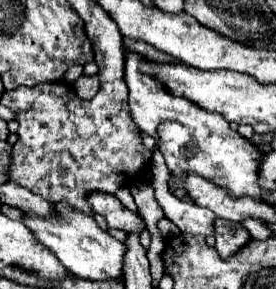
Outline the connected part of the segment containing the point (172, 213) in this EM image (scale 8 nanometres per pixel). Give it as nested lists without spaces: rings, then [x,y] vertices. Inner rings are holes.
[[[154,151],[154,157],[152,157],[152,187],[154,187],[156,201],[164,211],[164,217],[170,219],[182,233],[202,235],[202,237],[214,235],[212,211],[206,211],[204,207],[180,201],[178,197],[170,195],[170,191],[166,187],[168,177],[170,177],[170,171],[164,163],[162,153]]]

